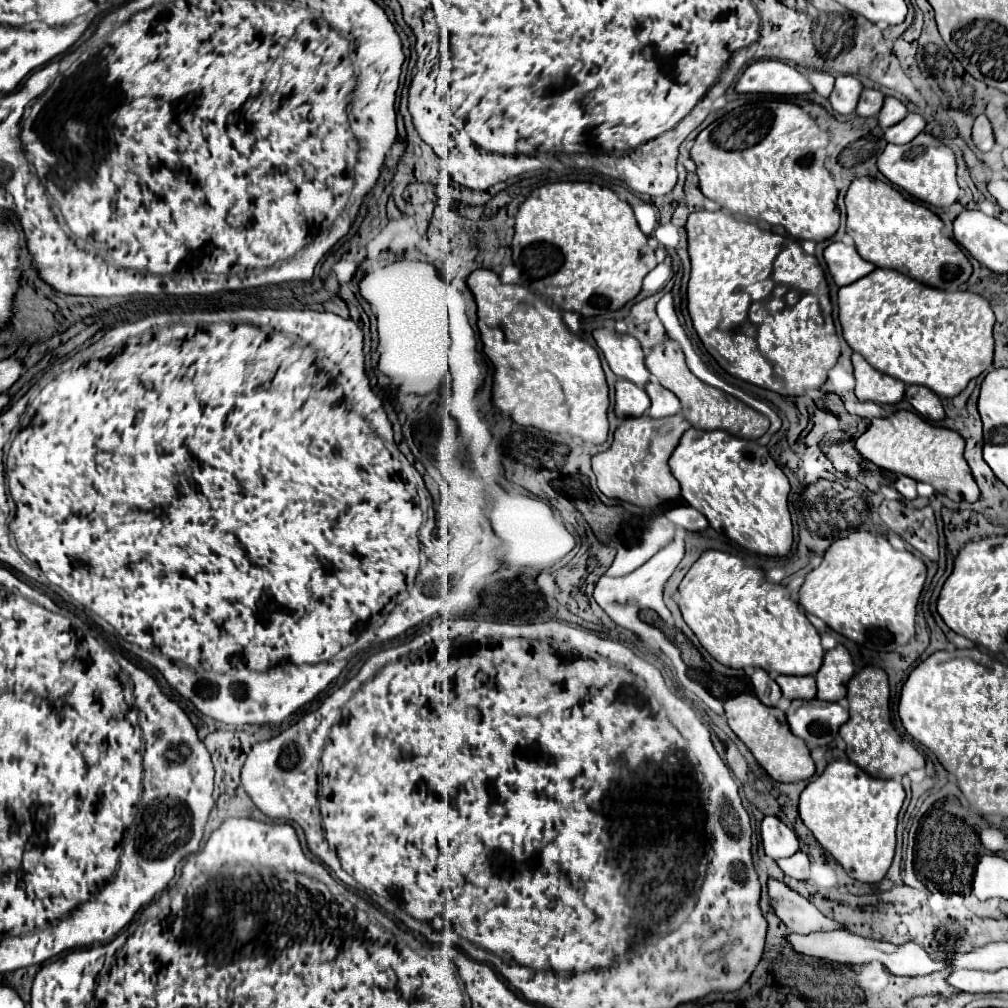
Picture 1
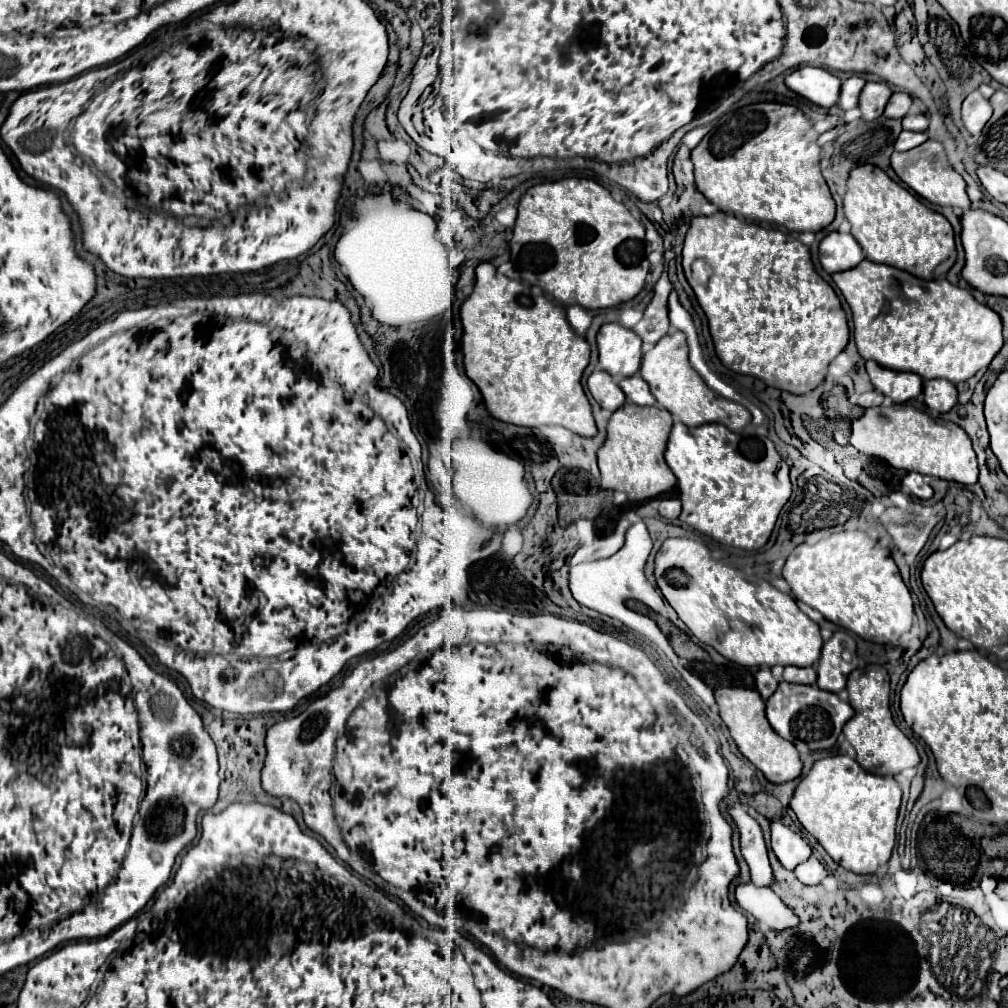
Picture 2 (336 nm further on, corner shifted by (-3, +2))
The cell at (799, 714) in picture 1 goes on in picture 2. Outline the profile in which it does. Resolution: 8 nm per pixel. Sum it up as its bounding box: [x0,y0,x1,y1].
[766,681,854,753]

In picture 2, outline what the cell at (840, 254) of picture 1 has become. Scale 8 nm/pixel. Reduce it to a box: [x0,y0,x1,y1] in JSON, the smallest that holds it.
[820,233,864,273]

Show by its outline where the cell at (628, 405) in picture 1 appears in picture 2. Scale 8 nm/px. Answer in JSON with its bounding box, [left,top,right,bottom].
[588,369,626,411]

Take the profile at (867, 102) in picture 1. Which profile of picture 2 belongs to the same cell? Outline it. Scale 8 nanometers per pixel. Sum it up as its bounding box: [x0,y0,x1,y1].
[884,91,912,119]

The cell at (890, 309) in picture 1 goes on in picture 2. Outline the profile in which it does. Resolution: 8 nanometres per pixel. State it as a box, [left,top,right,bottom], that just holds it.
[832,259,1002,383]

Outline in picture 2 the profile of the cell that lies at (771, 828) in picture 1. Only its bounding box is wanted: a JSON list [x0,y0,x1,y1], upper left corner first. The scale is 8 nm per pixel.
[772,821,812,871]

